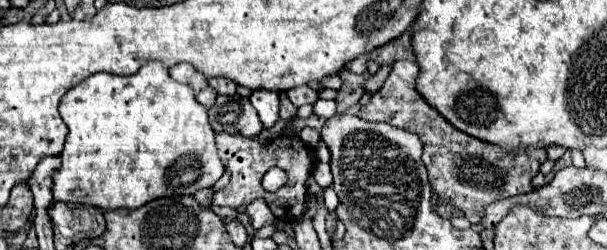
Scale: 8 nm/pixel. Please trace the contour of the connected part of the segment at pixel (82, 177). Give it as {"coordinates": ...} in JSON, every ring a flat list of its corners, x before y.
{"coordinates":[[157,60,145,62,141,66,141,70,137,74,131,76,115,76,115,74,107,74,107,72,99,72,93,74,89,78,85,78,81,84,77,84,75,88,71,88,61,104,59,104,59,112,63,122,69,128,67,134,67,142,65,148,61,152,61,168,53,174,53,198,61,200,61,202,75,202,75,204,93,204,97,208,139,208,143,204,147,204,149,200,155,198,163,198,163,196,183,196,183,194,195,194,201,188,213,186,225,172,225,164,219,158,219,150,215,146,215,132,209,124,209,114,207,108,201,106,193,94,193,90,189,90,189,86,179,84,171,78,169,68]]}

